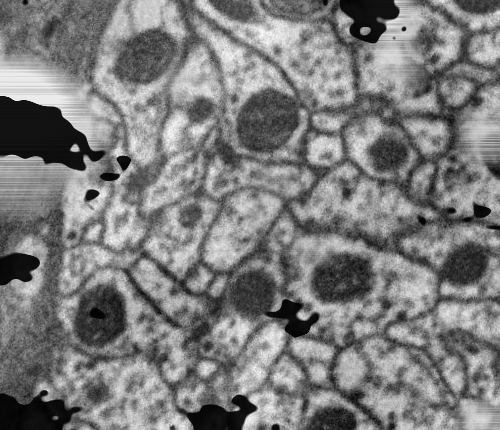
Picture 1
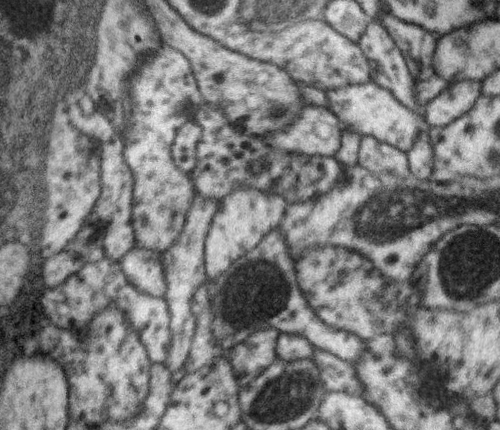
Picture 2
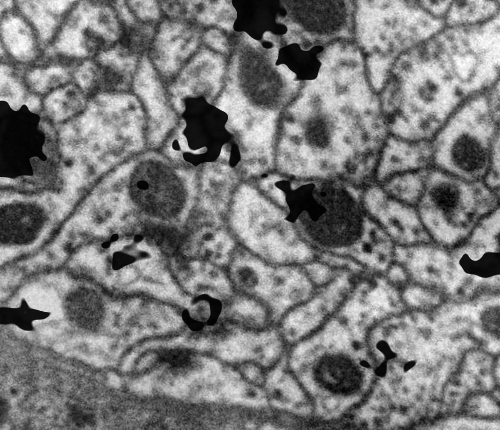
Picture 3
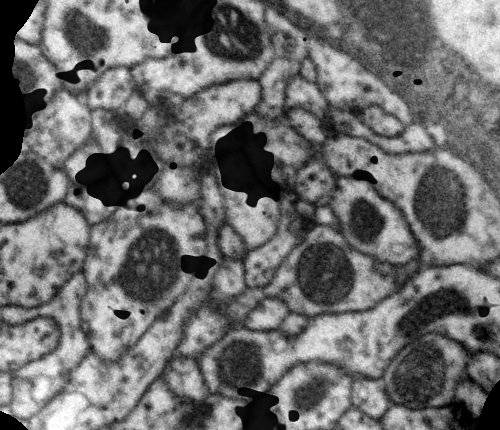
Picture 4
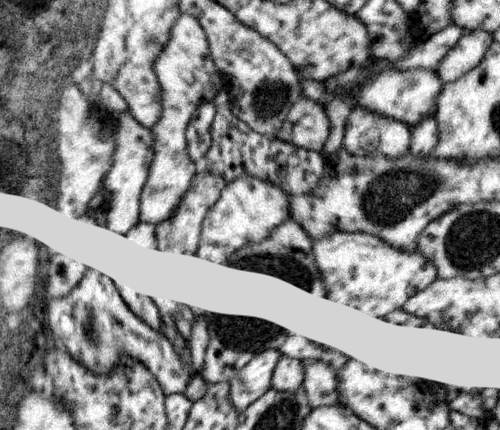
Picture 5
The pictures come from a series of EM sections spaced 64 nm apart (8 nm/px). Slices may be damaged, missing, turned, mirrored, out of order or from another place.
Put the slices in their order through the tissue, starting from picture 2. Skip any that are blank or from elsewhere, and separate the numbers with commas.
2, 5, 3, 1, 4

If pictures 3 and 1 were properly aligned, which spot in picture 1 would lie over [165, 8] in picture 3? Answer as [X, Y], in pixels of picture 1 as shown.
[450, 114]

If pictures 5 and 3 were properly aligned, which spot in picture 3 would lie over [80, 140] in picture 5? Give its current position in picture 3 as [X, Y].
[182, 390]

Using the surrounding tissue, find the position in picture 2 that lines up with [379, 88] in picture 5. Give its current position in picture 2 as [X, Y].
[382, 116]

